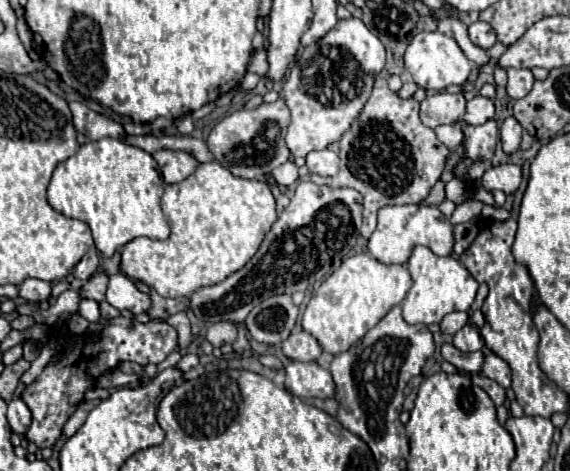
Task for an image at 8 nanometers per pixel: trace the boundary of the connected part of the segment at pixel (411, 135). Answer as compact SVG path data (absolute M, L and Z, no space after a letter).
M378 78L364 114L340 140L340 172L336 184L354 188L364 196L364 224L360 230L364 238L370 238L376 230L376 214L382 206L424 202L444 172L450 150L438 140L434 130L422 124L418 110L420 102L400 98L388 88L384 78Z

